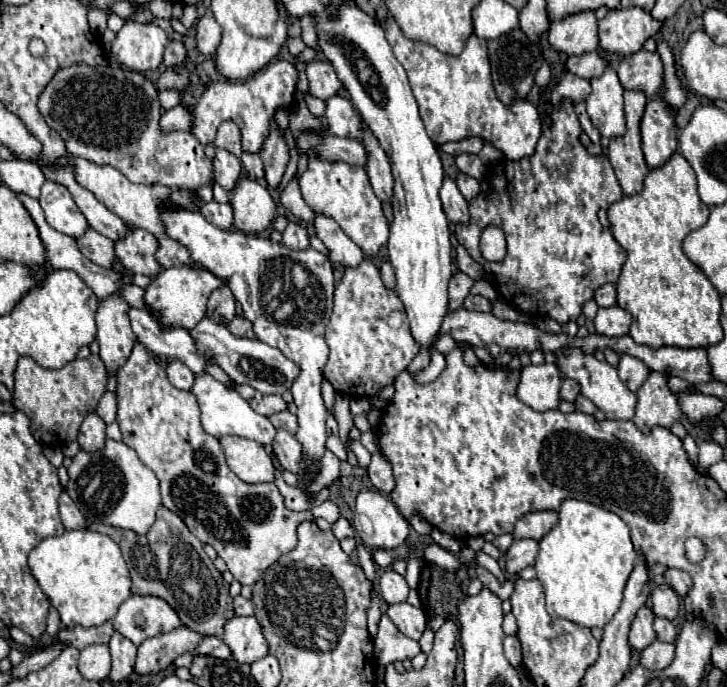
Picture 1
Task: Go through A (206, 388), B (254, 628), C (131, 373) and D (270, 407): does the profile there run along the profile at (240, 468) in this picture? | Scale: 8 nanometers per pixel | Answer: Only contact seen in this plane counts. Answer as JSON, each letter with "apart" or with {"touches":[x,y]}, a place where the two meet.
{"A":{"touches":[243,437]},"B":"apart","C":{"touches":[235,473]},"D":"apart"}

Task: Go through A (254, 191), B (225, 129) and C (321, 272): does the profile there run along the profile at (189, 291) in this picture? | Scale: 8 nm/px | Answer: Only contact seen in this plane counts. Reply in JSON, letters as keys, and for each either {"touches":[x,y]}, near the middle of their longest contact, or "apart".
{"A":"apart","B":"apart","C":{"touches":[213,274]}}

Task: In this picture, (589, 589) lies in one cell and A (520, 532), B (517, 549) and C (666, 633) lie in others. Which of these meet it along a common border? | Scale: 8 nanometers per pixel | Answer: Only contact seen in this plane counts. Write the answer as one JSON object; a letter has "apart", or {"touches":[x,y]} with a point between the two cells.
{"A":{"touches":[552,527]},"B":{"touches":[536,553]},"C":"apart"}

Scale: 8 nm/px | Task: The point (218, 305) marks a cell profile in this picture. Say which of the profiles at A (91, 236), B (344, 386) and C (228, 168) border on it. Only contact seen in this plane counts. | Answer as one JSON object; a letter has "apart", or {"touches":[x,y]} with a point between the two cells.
{"A":"apart","B":"apart","C":"apart"}

